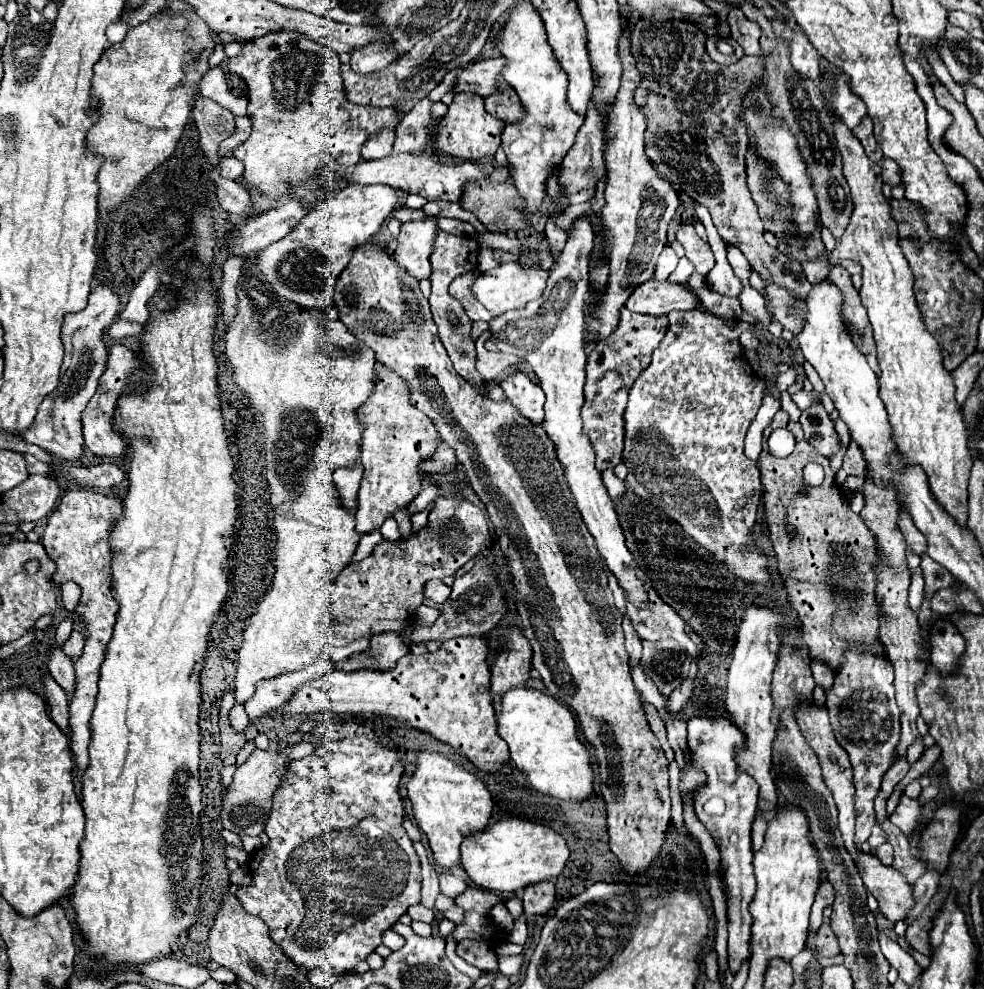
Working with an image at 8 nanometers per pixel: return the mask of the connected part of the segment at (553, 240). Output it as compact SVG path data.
M558 214L550 216L550 218L548 218L548 224L546 224L546 238L548 238L548 242L550 242L550 250L552 250L554 256L562 250L562 246L564 246L564 242L566 242L566 232L554 226L554 218L556 218L556 216L558 216Z

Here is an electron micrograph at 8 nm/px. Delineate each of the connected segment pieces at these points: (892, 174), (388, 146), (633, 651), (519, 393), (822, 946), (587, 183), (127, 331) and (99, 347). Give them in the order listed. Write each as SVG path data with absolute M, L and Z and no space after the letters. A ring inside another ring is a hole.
M888 158L882 160L882 182L890 184L890 186L900 184L900 172L898 172L898 164L894 160L888 160Z
M396 128L378 130L378 134L372 136L372 138L368 138L368 142L362 146L360 160L368 162L368 160L378 160L378 158L388 156L392 152L394 140L396 140Z
M624 618L624 634L626 634L626 650L630 654L630 662L638 662L642 656L642 640L630 624L630 618Z
M516 372L500 382L504 394L512 400L512 404L534 424L540 424L544 420L544 392L542 388L536 388L534 382L522 374Z
M822 924L822 926L818 928L818 934L816 934L816 952L818 952L820 956L834 956L834 948L838 950L834 932L830 930L828 924Z
M592 106L588 112L586 112L586 120L576 136L576 142L574 146L570 148L568 156L564 158L562 166L560 166L560 176L558 176L558 182L562 186L562 194L566 196L568 204L582 204L586 202L586 198L590 196L590 192L594 190L596 186L596 180L604 178L606 174L606 168L604 168L604 140L602 140L602 124L600 124L600 114L598 110Z
M118 319L109 329L108 334L114 340L120 340L121 338L128 336L139 337L144 329L143 324L137 322L126 321Z
M96 284L90 292L88 306L82 312L68 314L62 326L62 342L66 348L64 364L60 370L60 384L56 390L44 396L38 416L32 422L32 426L26 432L20 432L20 436L26 442L32 442L46 452L64 458L64 460L78 460L82 454L82 426L80 426L80 414L86 408L86 402L90 402L92 394L98 388L98 378L104 372L104 366L108 362L108 350L104 344L104 330L116 320L118 314L118 296L104 284Z

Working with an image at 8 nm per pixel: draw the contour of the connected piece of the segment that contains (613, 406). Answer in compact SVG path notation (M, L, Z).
M620 310L618 328L594 350L588 354L588 378L584 386L586 402L582 406L582 430L590 438L590 444L596 452L596 468L602 472L606 468L614 468L622 462L624 450L624 406L628 402L628 390L632 382L640 376L650 364L650 356L654 348L662 342L668 330L666 316L648 316L636 314L630 310Z

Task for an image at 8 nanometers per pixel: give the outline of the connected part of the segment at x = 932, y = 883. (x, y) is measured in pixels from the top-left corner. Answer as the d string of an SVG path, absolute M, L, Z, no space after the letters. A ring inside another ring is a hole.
M928 870L924 876L920 876L920 878L914 882L912 888L916 906L914 906L914 910L912 910L910 920L906 920L906 924L912 924L912 920L928 906L930 900L932 900L932 896L936 894L938 880L940 880L940 874Z

